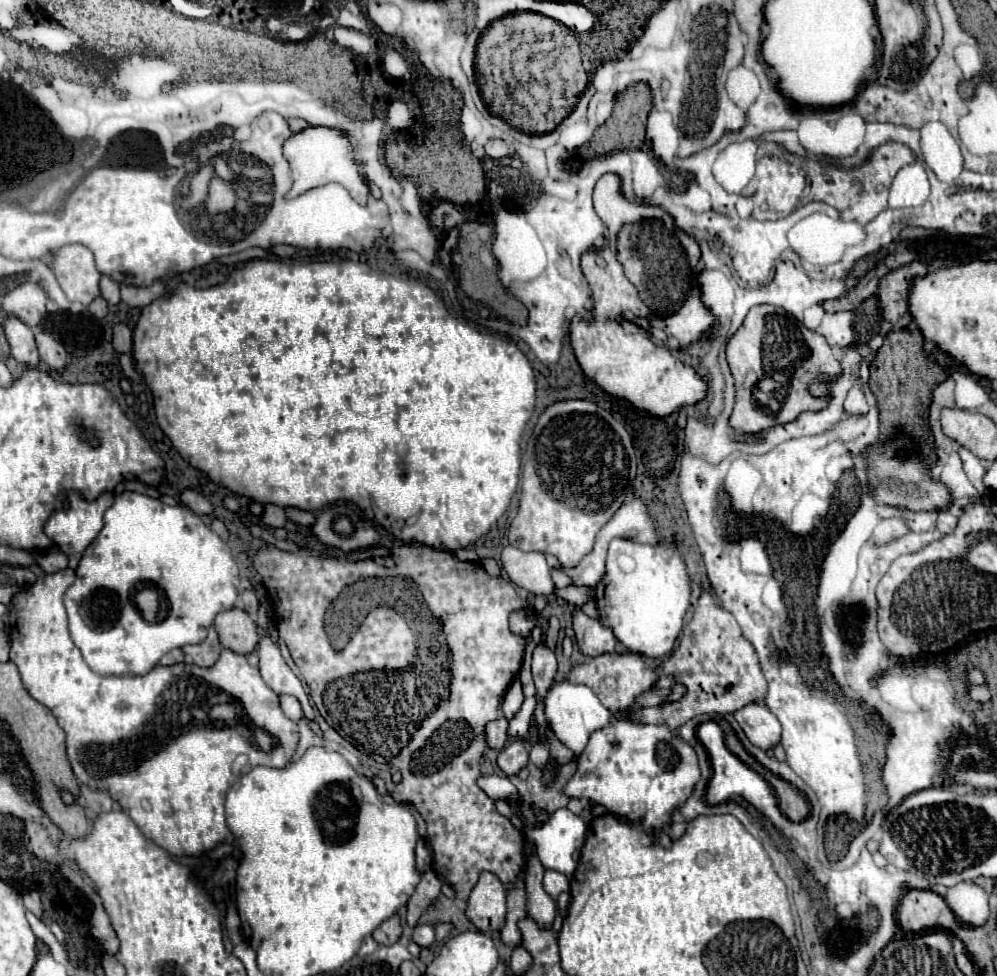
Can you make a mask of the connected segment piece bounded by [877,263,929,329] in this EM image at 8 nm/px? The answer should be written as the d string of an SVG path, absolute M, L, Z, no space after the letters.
M907 263L897 271L885 275L879 283L879 307L883 317L887 317L893 329L903 329L913 325L913 315L909 313L909 291L915 277L927 275L929 269L923 263Z

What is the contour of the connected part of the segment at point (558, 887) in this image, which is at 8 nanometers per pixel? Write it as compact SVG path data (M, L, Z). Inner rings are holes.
M547 871L543 877L543 889L549 897L557 899L563 891L569 891L569 879L559 871Z

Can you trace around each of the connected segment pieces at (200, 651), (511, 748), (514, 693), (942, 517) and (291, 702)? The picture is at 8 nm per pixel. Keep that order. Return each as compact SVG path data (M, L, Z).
M211 627L209 635L203 643L187 645L187 647L183 647L183 653L187 655L187 659L191 663L195 663L199 667L211 667L219 659L219 653L221 653L221 643L215 633L215 627Z
M511 741L505 745L497 757L497 765L507 777L519 775L519 771L529 763L529 753L523 741Z
M515 679L515 683L511 685L511 689L507 691L507 695L503 699L503 715L507 719L511 719L517 713L517 709L521 707L521 703L523 703L523 691L521 691L519 679Z
M939 511L939 517L937 517L937 529L939 529L943 535L947 535L947 533L955 531L955 527L957 527L957 517L951 515L949 511Z
M279 695L279 701L281 701L281 707L283 707L283 713L293 719L293 721L299 721L303 717L303 711L301 711L301 705L295 697L291 695Z

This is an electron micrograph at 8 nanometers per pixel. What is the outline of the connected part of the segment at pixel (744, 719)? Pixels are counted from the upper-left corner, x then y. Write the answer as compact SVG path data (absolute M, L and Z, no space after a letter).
M747 705L739 709L735 717L743 733L755 747L769 751L781 743L781 723L765 705Z

